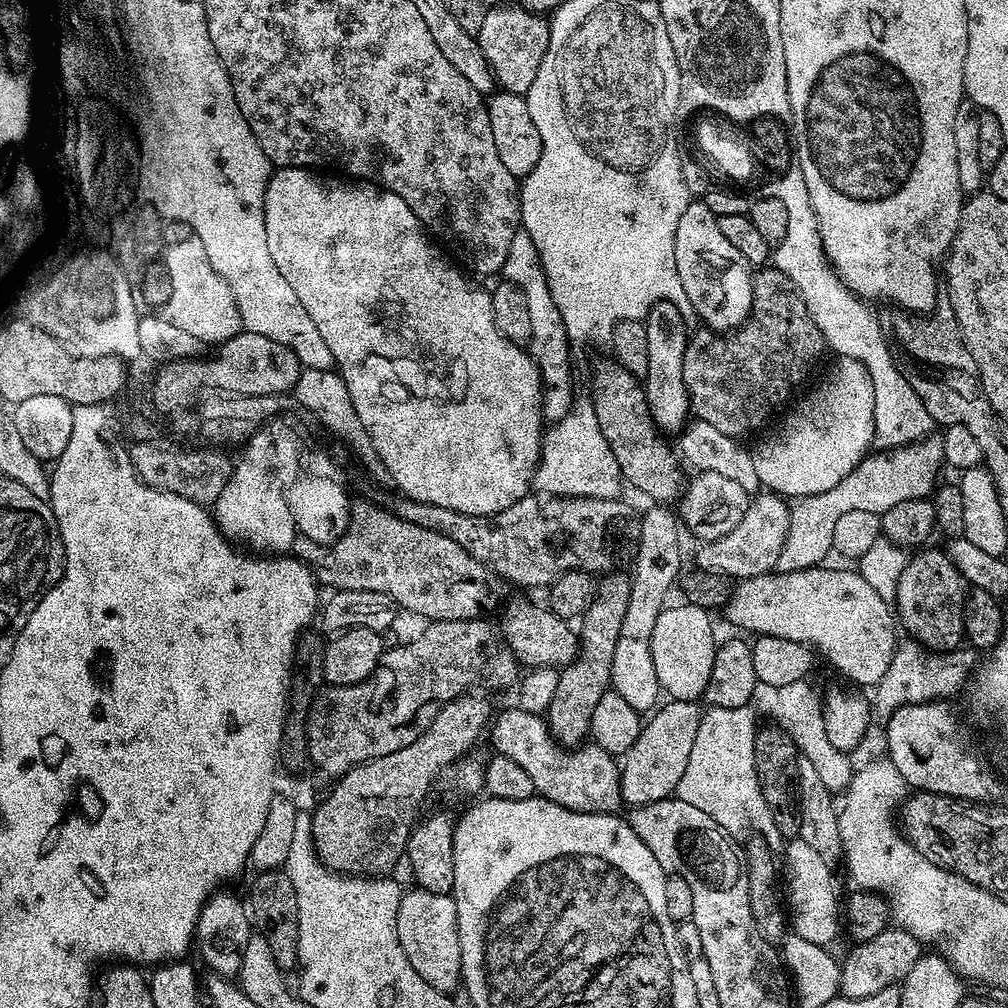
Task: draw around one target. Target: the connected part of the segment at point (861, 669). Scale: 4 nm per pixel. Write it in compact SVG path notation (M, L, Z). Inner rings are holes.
M817 566L797 572L767 572L765 576L755 576L739 581L725 605L724 614L729 622L756 636L778 637L798 641L815 649L848 679L862 685L875 687L884 676L893 658L898 643L896 618L889 601L878 598L878 594L860 576L859 571L847 572L844 568Z

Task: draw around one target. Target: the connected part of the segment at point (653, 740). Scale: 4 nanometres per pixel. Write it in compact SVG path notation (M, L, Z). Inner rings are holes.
M669 699L648 718L649 721L645 721L638 741L622 758L620 795L627 805L640 807L669 799L675 793L690 760L691 747L701 724L703 713L698 707L695 701Z

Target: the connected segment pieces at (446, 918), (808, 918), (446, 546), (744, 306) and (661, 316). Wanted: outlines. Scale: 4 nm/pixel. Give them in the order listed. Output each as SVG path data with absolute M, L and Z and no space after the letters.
M413 887L411 891L405 891L400 897L396 919L398 942L422 982L430 982L439 992L455 993L462 984L462 946L458 938L456 902L451 895L434 894L425 888Z
M791 839L784 858L782 872L790 881L788 886L788 916L793 933L805 938L806 942L827 947L837 936L842 926L840 915L840 898L836 896L834 878L829 868L829 859L822 857L820 852L812 848L806 841Z
M368 500L362 501L361 504L356 502L351 505L351 516L348 518L348 526L344 531L344 535L336 543L328 547L320 546L315 550L317 551L317 568L314 568L314 576L321 585L329 584L329 589L341 592L354 590L355 592L386 594L403 611L405 608L406 611L413 612L416 616L425 616L425 621L428 622L437 620L479 620L487 617L489 615L487 612L492 612L496 608L496 592L492 589L493 573L489 572L486 566L482 566L482 562L478 562L478 558L466 554L466 550L462 550L462 546L458 546L458 542L453 542L451 538L446 538L446 534L434 534L434 530L422 530L422 526L414 526L414 522L406 522L395 511L387 512L386 509L379 508L378 505L371 504Z
M696 198L688 203L686 210L682 210L682 218L678 218L678 230L674 234L674 262L693 313L701 316L707 327L728 334L739 328L752 313L754 268L742 258L742 253L722 234L722 230L718 230L716 217L703 199Z
M659 300L649 310L648 315L644 317L643 323L649 351L649 366L642 383L650 406L650 414L656 425L663 429L665 433L674 432L676 434L690 420L688 390L686 382L682 378L682 362L686 354L690 328L682 318L679 308L668 300Z

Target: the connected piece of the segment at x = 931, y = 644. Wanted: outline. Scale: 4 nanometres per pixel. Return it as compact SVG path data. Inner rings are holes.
M932 547L917 551L909 559L906 570L902 570L902 578L898 578L894 612L898 617L899 627L903 631L905 628L908 631L905 633L911 639L935 652L954 651L961 647L965 639L963 606L966 581L950 562L947 551L940 549L939 552Z

